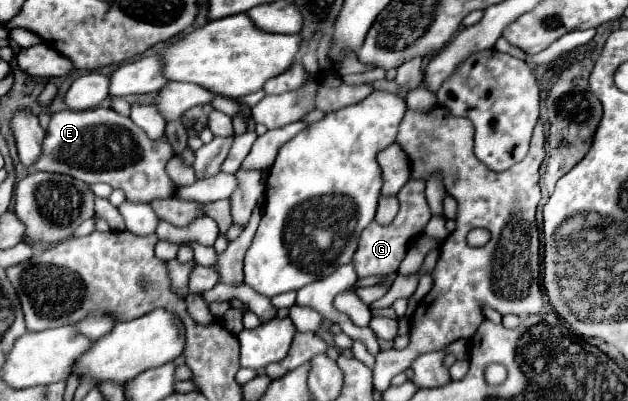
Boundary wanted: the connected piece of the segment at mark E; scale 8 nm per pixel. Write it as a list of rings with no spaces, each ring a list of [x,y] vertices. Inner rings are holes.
[[[97,107],[85,111],[57,111],[51,115],[43,149],[33,165],[35,171],[65,173],[85,183],[109,183],[123,189],[127,201],[149,203],[151,199],[171,197],[173,183],[165,173],[165,163],[173,157],[173,149],[165,143],[153,143],[129,117],[113,109]]]

